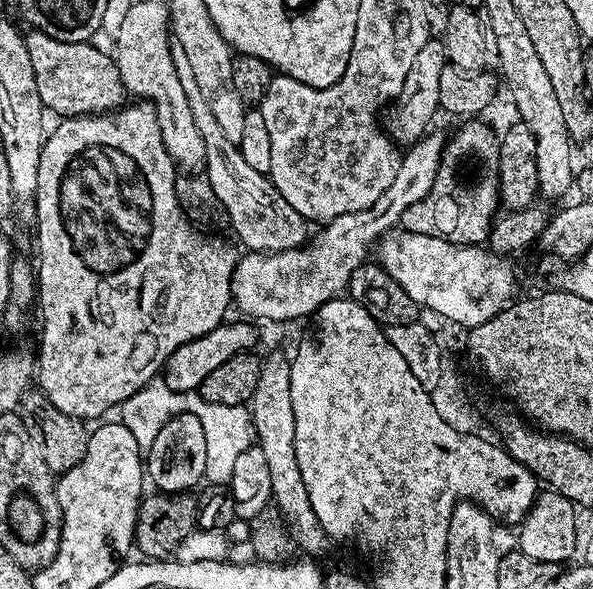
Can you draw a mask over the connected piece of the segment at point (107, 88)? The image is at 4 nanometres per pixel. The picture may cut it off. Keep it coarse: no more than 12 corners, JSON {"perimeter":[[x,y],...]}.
{"perimeter":[[26,34],[44,110],[102,115],[124,104],[108,50]]}

